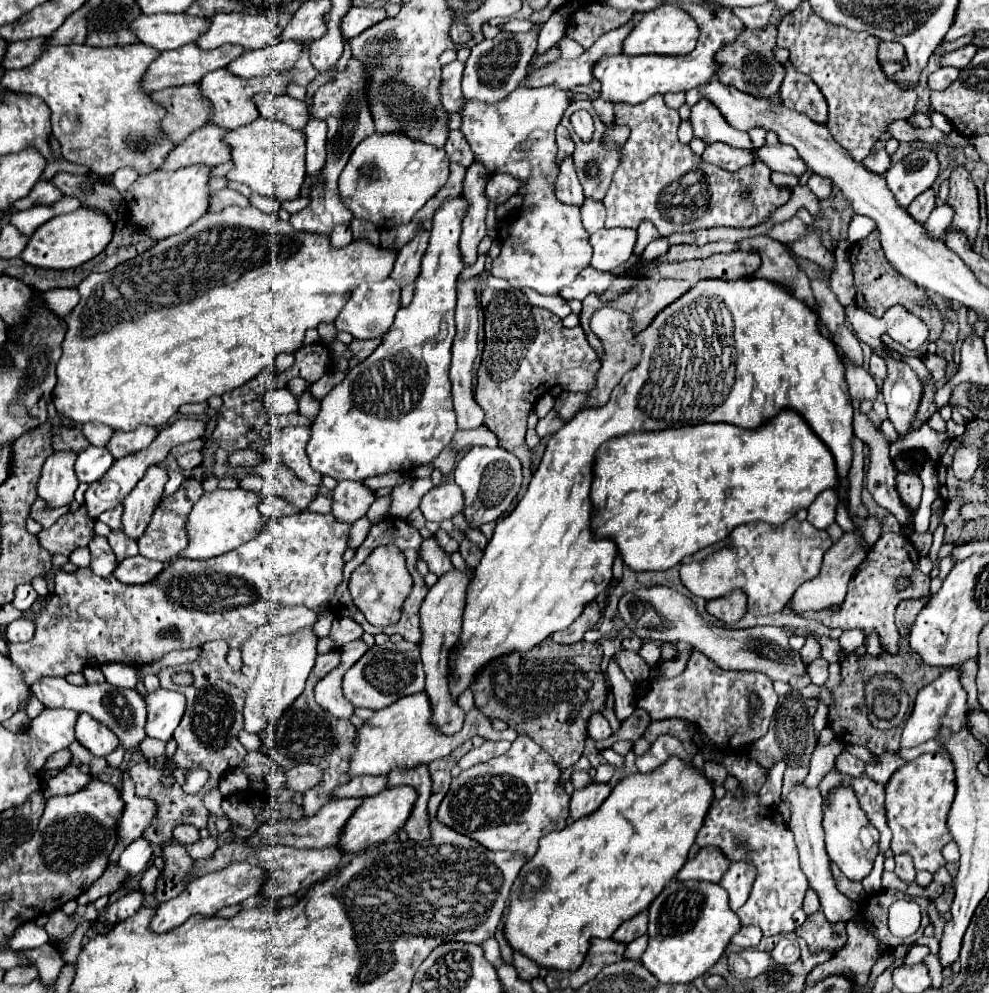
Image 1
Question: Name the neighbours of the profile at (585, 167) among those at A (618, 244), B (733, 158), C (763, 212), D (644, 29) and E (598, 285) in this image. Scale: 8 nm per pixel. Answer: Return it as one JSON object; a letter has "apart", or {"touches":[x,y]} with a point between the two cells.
{"A":"apart","B":"apart","C":{"touches":[613,173]},"D":"apart","E":"apart"}

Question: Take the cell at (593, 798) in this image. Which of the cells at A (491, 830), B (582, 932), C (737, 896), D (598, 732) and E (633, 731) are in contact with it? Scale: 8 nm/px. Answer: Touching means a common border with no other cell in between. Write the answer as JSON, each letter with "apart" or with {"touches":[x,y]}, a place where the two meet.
{"A":{"touches":[568,805]},"B":{"touches":[596,808]},"C":"apart","D":"apart","E":"apart"}

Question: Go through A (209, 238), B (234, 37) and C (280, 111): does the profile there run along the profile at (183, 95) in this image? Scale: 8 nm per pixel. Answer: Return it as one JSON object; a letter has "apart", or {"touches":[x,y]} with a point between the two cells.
{"A":"apart","B":"apart","C":"apart"}

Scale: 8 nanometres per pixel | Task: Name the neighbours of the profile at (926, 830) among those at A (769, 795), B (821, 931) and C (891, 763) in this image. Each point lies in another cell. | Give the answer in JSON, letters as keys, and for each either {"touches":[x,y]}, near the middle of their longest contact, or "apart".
{"A":"apart","B":"apart","C":{"touches":[895,771]}}

